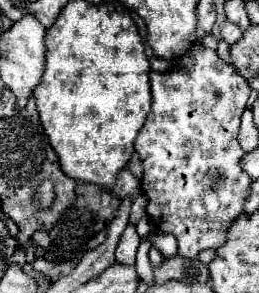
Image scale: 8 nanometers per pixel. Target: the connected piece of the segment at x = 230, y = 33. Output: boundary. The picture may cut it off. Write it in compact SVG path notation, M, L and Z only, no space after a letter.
M225 21L225 23L221 25L221 33L219 33L219 37L221 37L221 41L233 45L233 43L239 39L241 33L243 33L241 29L237 29L233 23L227 23L227 21Z

